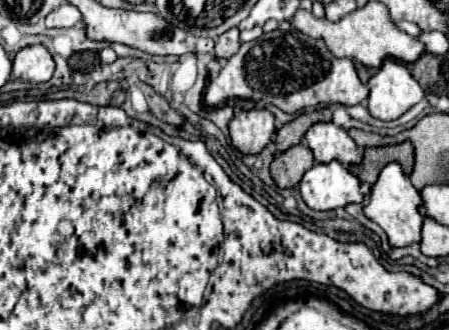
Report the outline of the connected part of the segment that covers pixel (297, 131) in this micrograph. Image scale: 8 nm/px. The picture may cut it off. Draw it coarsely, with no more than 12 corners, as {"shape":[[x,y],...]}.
{"shape":[[328,107],[298,115],[276,133],[276,149],[288,151],[314,123],[332,121]]}

